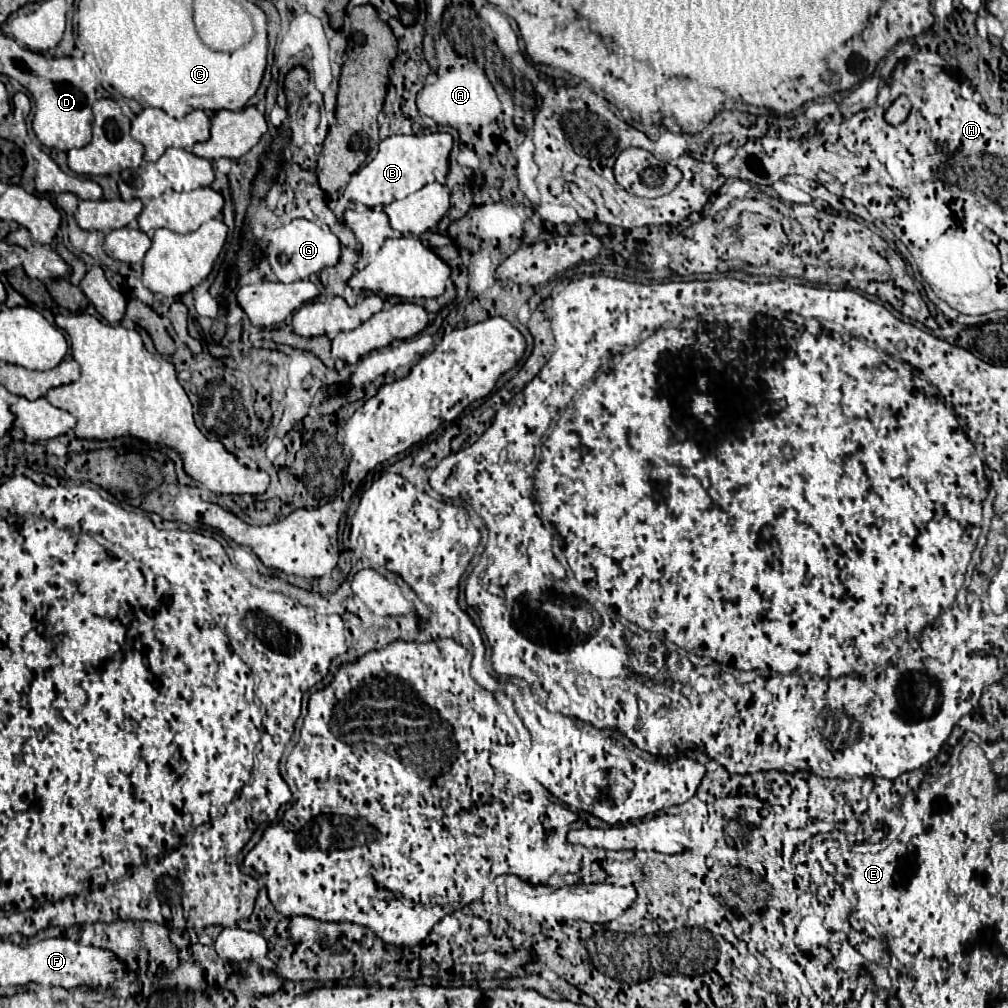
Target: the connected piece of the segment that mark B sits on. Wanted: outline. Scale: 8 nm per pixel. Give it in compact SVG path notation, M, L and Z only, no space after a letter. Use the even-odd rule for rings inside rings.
M445 132L389 136L379 142L377 156L351 176L347 184L347 194L353 202L361 202L365 206L387 206L393 200L401 200L417 192L423 184L435 182L435 172L447 174L451 146L453 138Z

